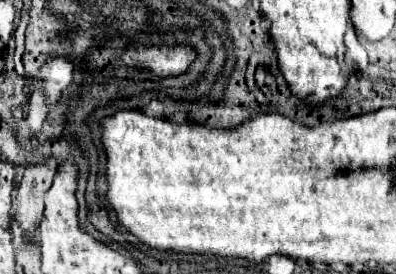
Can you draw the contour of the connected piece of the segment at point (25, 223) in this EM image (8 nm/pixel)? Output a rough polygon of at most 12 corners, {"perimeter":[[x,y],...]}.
{"perimeter":[[57,161],[29,167],[17,191],[19,227],[37,241]]}

